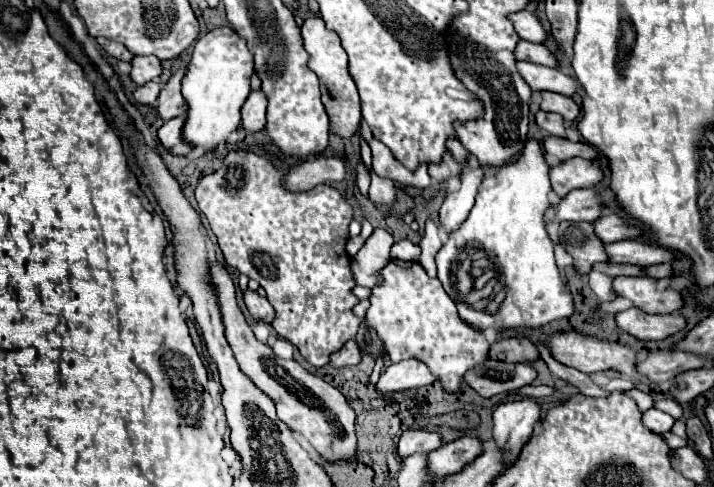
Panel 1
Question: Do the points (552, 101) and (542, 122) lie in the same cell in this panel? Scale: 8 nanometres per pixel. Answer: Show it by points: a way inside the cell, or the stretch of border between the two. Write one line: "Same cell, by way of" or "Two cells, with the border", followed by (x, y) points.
Two cells, with the border (540, 109), (544, 110), (545, 112), (561, 114), (561, 116), (564, 118), (564, 123), (568, 125)

